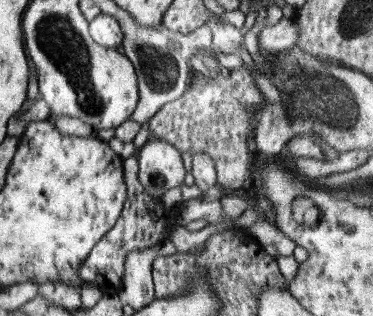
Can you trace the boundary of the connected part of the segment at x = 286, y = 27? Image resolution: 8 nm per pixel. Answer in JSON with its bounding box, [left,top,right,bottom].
[258,17,300,55]

